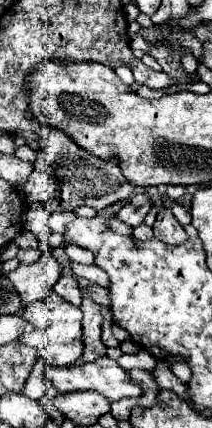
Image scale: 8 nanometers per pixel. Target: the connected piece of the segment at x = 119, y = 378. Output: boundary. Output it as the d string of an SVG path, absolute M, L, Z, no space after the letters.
M110 357L70 367L48 367L46 379L58 393L98 391L110 401L142 395L142 389L130 381L128 371L118 367L118 363Z

